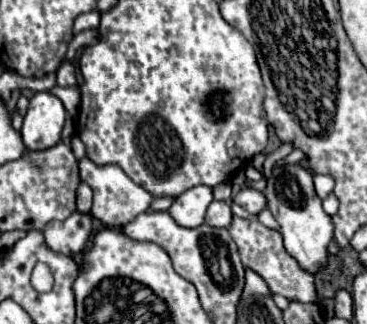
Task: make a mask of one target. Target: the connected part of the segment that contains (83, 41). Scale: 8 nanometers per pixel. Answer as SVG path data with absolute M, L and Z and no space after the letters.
M89 29L75 35L68 45L66 60L73 62L78 49L94 45L98 41L98 29Z

